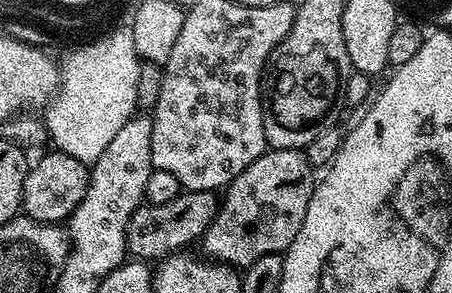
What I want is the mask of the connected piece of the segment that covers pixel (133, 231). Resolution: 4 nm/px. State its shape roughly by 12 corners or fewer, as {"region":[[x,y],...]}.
{"region":[[216,192],[144,202],[126,226],[128,256],[159,262],[201,239]]}

